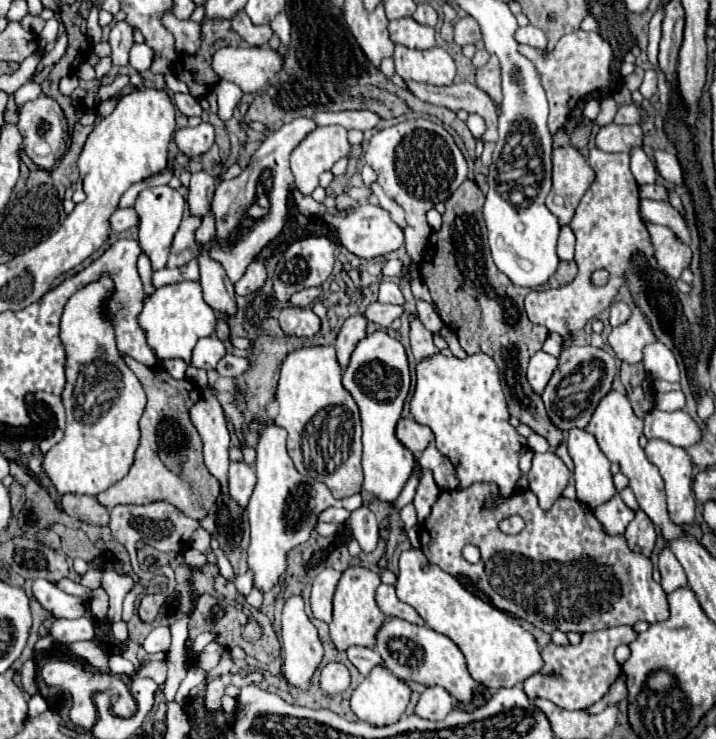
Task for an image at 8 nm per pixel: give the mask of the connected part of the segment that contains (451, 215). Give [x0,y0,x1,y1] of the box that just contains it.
[421,179,563,449]

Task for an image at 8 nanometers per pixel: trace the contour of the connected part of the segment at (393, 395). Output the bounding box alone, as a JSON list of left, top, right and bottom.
[343,331,413,507]

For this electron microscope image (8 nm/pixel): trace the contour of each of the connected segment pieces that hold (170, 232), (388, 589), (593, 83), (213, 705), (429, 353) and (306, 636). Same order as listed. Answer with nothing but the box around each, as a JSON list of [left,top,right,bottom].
[[135,185,185,271],[377,583,425,625],[525,31,613,135],[205,675,231,711],[411,319,439,361],[281,595,323,689]]

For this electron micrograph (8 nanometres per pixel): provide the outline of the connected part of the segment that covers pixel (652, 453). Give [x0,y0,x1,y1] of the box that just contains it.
[645,439,695,527]

